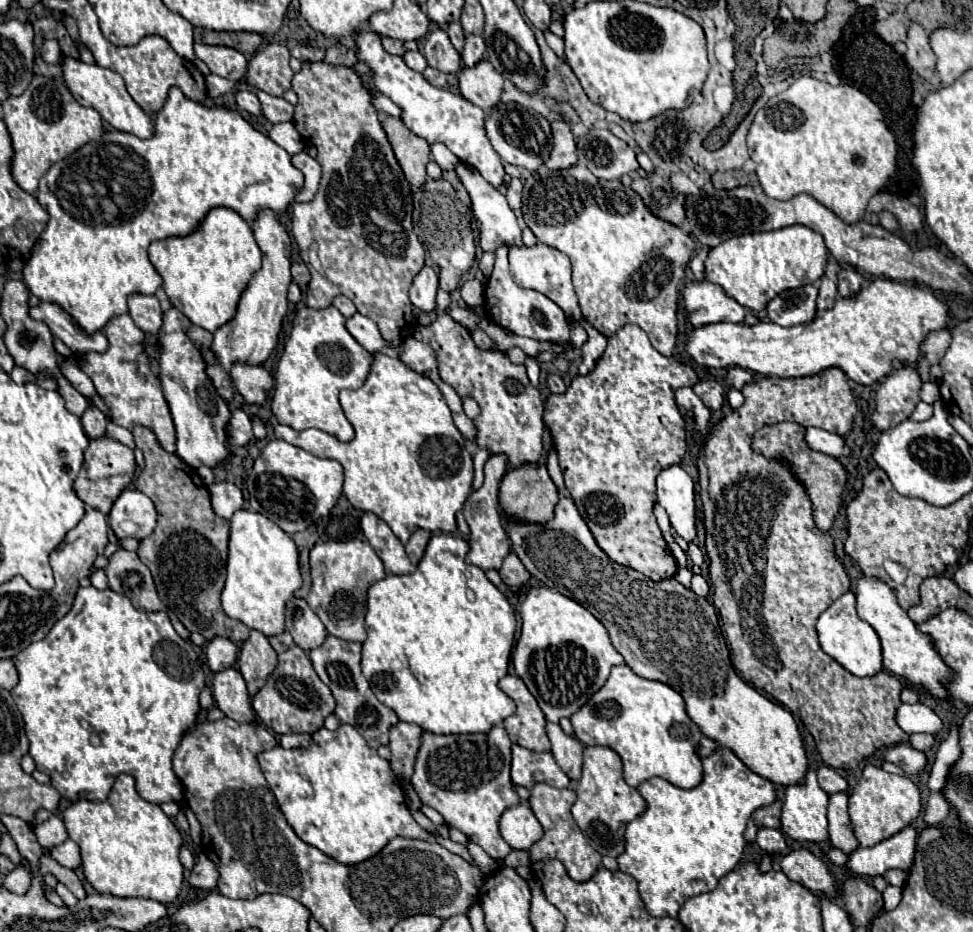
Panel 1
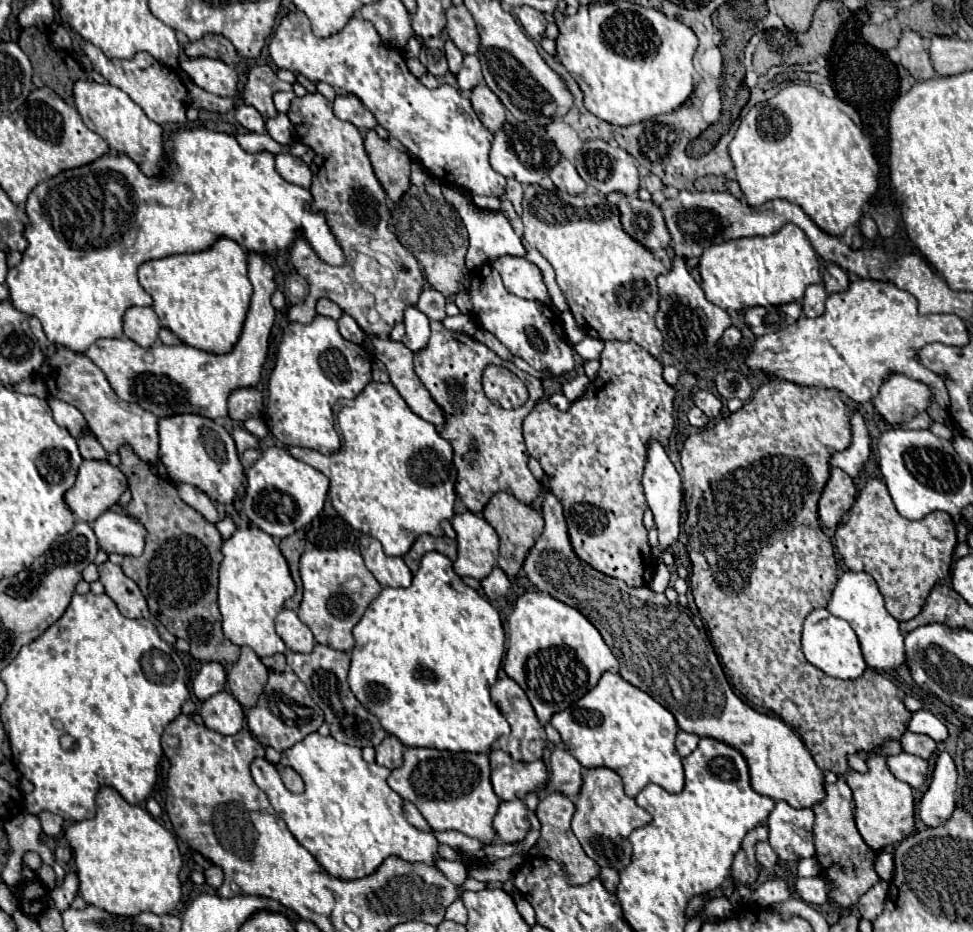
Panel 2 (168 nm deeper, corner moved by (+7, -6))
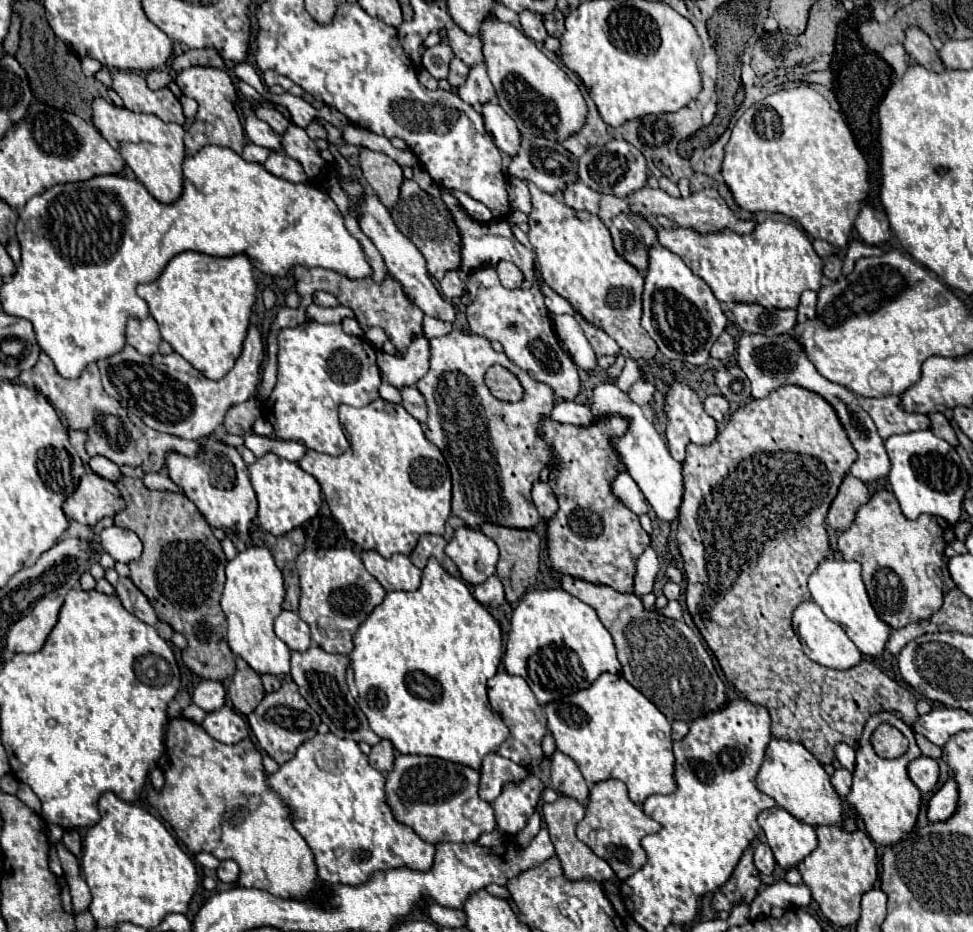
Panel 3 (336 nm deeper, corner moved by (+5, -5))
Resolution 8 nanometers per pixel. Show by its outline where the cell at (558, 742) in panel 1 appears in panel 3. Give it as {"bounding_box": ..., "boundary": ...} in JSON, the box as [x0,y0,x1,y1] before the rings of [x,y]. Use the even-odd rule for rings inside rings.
{"bounding_box":[552,752,588,804],"boundary":[[[554,752],[552,756],[552,788],[558,794],[570,796],[582,804],[588,800],[588,784],[574,764],[572,758],[568,758],[562,752]]]}

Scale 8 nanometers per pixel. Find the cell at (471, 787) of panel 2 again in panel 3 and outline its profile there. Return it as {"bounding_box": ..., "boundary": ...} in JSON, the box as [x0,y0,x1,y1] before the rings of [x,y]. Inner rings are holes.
{"bounding_box":[386,756,496,842],"boundary":[[[396,756],[392,772],[386,776],[386,802],[400,824],[410,826],[422,840],[438,842],[476,842],[480,834],[496,828],[494,810],[478,796],[480,772],[460,764],[448,764],[430,756]]]}

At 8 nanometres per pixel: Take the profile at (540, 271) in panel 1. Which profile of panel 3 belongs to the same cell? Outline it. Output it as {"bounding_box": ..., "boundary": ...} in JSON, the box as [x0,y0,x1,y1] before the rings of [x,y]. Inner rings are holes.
{"bounding_box":[496,262,524,288],"boundary":[[[498,262],[498,266],[496,266],[496,272],[498,272],[498,276],[500,276],[500,282],[502,282],[502,286],[504,288],[520,288],[520,284],[522,284],[522,280],[524,280],[524,276],[522,276],[522,272],[516,268],[516,264],[512,264],[512,262]]]}

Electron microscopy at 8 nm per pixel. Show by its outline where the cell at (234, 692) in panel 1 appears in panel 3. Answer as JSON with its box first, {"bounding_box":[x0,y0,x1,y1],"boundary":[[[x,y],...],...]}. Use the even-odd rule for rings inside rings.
{"bounding_box":[202,706,248,744],"boundary":[[[224,706],[216,712],[206,714],[202,728],[218,742],[222,744],[236,744],[244,738],[248,738],[248,724],[246,720],[234,712],[232,708]]]}

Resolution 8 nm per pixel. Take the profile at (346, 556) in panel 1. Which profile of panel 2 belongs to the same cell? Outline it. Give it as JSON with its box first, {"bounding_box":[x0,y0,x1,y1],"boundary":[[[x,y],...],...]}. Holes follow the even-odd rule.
{"bounding_box":[298,547,382,651],"boundary":[[[315,547],[312,551],[306,551],[300,557],[300,577],[304,583],[304,599],[300,603],[298,617],[312,629],[318,643],[338,651],[352,651],[356,643],[352,629],[362,619],[368,603],[382,591],[376,577],[364,565],[359,550],[347,547]],[[348,577],[358,577],[362,581],[362,589],[358,593],[352,593],[344,587],[344,581]]]}

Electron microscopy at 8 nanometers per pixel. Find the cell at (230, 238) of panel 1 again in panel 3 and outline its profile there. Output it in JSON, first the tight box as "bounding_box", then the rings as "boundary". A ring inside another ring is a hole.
{"bounding_box":[136,252,256,380],"boundary":[[[182,252],[168,262],[156,282],[140,284],[136,294],[146,300],[162,338],[204,378],[220,380],[232,370],[242,352],[256,302],[256,282],[246,256],[216,258]]]}

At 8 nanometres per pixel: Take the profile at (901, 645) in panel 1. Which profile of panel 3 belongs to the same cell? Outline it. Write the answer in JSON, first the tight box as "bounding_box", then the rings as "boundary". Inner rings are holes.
{"bounding_box":[808,560,890,656],"boundary":[[[822,560],[818,568],[808,576],[808,590],[812,594],[812,600],[822,608],[822,612],[836,624],[842,626],[842,630],[848,634],[848,638],[856,644],[856,648],[862,654],[878,656],[886,648],[886,640],[890,636],[890,628],[876,616],[862,576],[860,576],[860,564],[854,560]]]}

